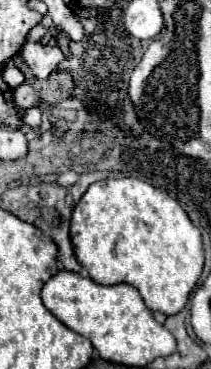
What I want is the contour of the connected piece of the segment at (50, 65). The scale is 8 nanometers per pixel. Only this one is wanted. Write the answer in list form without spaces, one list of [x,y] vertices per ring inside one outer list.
[[[31,41],[23,45],[21,57],[37,79],[47,79],[53,71],[57,71],[57,65],[65,59],[57,45],[41,45]]]

